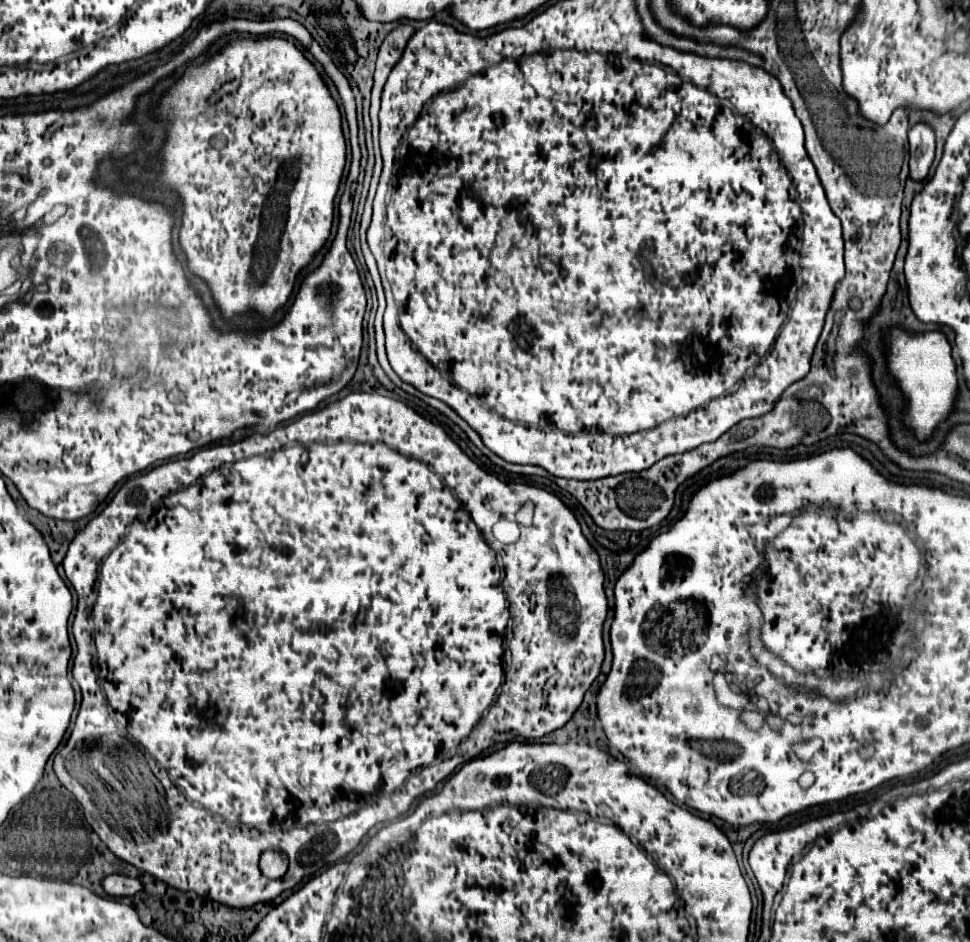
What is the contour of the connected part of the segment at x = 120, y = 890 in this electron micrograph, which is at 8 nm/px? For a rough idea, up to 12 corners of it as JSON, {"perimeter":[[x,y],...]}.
{"perimeter":[[111,874],[103,888],[111,896],[133,896],[143,890],[139,878]]}

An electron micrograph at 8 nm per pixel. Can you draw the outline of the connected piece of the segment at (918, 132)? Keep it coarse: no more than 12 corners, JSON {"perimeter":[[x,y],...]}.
{"perimeter":[[927,124],[909,130],[909,178],[919,182],[935,158]]}

